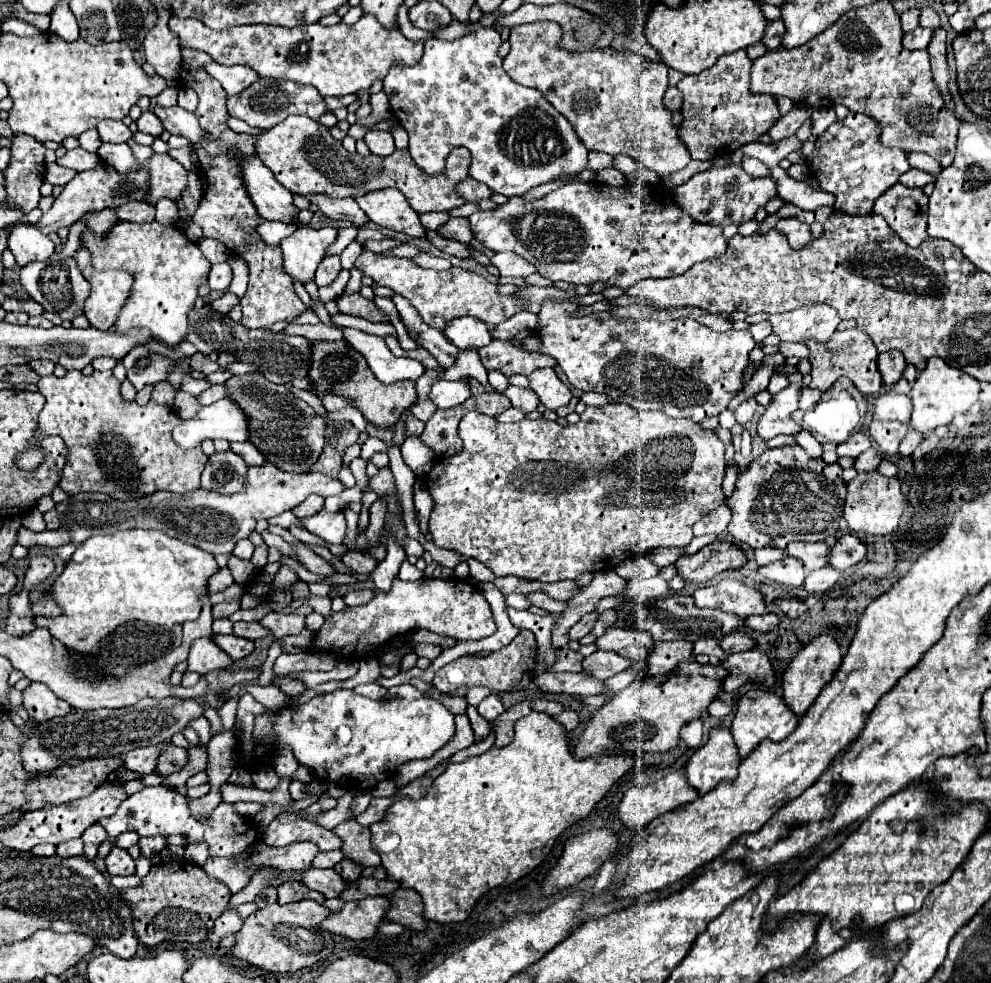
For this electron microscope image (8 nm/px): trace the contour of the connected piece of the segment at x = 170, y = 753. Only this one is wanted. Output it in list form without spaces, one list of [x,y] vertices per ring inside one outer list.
[[[167,745],[167,749],[161,753],[161,759],[157,761],[157,773],[161,773],[163,777],[177,773],[187,765],[187,761],[189,761],[189,757],[187,757],[185,749],[175,747],[175,745],[173,747]]]

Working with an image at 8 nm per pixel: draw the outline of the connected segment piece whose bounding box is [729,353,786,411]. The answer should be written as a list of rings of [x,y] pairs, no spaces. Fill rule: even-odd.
[[[780,353],[765,358],[763,364],[752,376],[746,388],[730,401],[729,409],[735,411],[735,409],[741,405],[741,401],[745,401],[745,399],[749,399],[753,397],[753,395],[765,391],[773,374],[773,367],[779,363],[784,363],[785,361],[786,359]]]

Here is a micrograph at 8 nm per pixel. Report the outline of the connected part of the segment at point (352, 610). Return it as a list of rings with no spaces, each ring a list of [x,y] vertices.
[[[395,579],[389,593],[375,589],[375,595],[367,605],[347,607],[343,613],[333,613],[331,621],[325,621],[325,625],[315,633],[313,647],[347,657],[357,649],[361,639],[361,657],[367,657],[371,649],[381,647],[391,637],[415,629],[429,629],[437,635],[463,641],[489,637],[497,631],[497,625],[483,593],[479,593],[479,587],[467,579],[419,579],[415,583]]]

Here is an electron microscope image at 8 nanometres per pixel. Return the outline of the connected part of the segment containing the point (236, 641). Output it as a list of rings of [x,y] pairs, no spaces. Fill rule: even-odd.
[[[213,635],[213,639],[215,639],[215,643],[219,643],[221,649],[223,649],[229,657],[233,657],[233,659],[245,659],[245,657],[251,655],[253,649],[255,649],[253,641],[241,639],[241,637],[237,637],[237,635]]]

